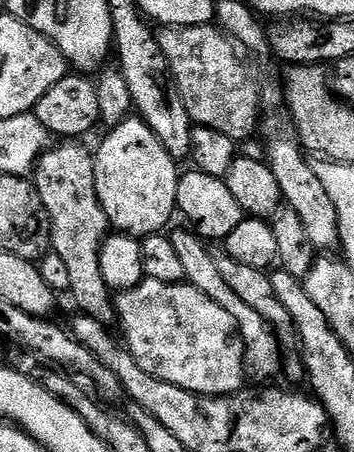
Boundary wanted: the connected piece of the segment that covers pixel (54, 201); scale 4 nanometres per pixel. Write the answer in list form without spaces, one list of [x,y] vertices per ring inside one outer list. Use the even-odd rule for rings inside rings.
[[[65,139],[45,150],[38,159],[31,174],[34,187],[39,191],[39,199],[43,199],[43,207],[49,216],[49,244],[51,251],[63,259],[67,266],[70,287],[68,292],[73,295],[73,301],[80,312],[86,317],[97,319],[105,326],[112,326],[115,321],[115,297],[103,279],[103,271],[99,267],[101,242],[110,232],[111,226],[103,207],[99,203],[99,195],[95,191],[94,154],[89,153],[73,139]]]

